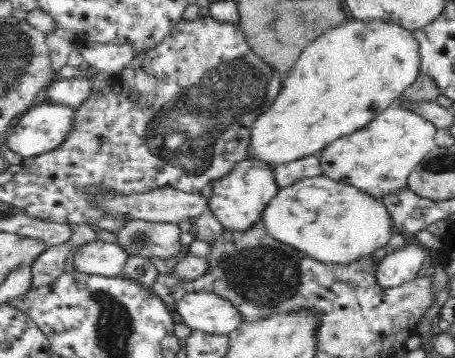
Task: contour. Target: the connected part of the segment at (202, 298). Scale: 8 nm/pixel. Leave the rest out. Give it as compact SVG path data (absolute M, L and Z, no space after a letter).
M188 289L177 308L188 327L211 334L228 334L245 321L234 302L213 290Z

